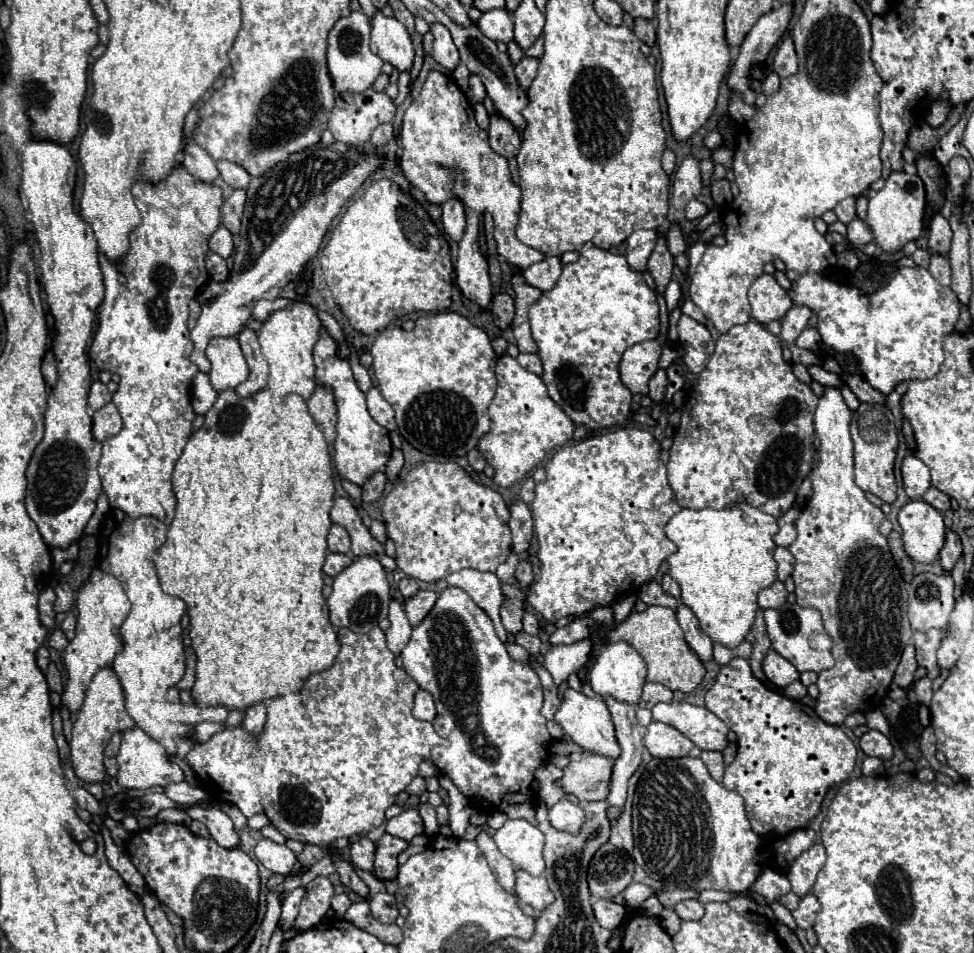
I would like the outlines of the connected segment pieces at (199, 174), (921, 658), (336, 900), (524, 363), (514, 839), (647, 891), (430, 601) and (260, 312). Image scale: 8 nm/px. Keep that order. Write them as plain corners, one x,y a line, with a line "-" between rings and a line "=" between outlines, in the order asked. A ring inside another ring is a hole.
188,142
184,146
184,158
182,158
184,168
198,180
212,184
218,178
218,168
216,162
208,156
208,152
204,148
200,148
194,142
=
946,628
930,632
914,632
914,648
916,648
916,660
920,666
928,670
928,678
934,680
940,674
940,668
936,664
936,650
940,648
942,640
946,636
=
336,894
334,898
332,898
332,908
336,910
336,916
342,916
346,910
348,910
348,906
350,906
352,902
350,902
350,898
348,898
348,894
=
518,354
518,358
516,358
518,362
520,362
520,366
522,368
526,368
526,370
530,370
530,372
534,372
534,374
542,374
542,362
540,362
540,358
538,358
538,354
=
508,818
504,826
494,832
492,838
500,852
508,856
514,864
518,864
522,870
530,872
532,876
540,876
544,872
544,836
538,826
522,818
=
632,882
632,884
622,892
622,896
624,896
624,902
626,902
628,908
638,908
638,906
640,906
652,892
654,892
654,890
652,890
650,886
=
418,590
414,596
404,598
404,612
406,612
406,616
408,616
412,626
418,626
424,620
424,616
434,606
436,598
438,596
432,590
=
276,298
276,300
258,300
254,310
252,310
252,318
258,322
266,322
270,314
274,314
276,310
282,310
286,306
290,306
292,300
290,298

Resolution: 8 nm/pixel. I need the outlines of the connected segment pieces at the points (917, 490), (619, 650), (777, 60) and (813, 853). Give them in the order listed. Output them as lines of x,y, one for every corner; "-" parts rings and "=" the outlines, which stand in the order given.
908,454
902,460
902,480
904,480
904,492
910,500
922,498
924,492
930,488
930,470
922,460
=
610,642
610,644
602,646
602,650
596,656
596,662
590,670
590,684
598,696
602,696
602,698
612,696
626,704
638,704
644,682
646,682
646,664
644,664
642,656
630,644
=
786,36
778,50
776,50
776,56
774,56
774,72
780,76
780,78
786,78
786,76
792,76
796,74
798,70
798,60
796,60
796,52
794,52
794,42
790,36
=
814,844
810,850
806,850
802,856
798,856
788,870
788,880
792,884
792,892
800,898
806,896
806,892
812,892
814,880
824,864
826,864
826,850
822,844

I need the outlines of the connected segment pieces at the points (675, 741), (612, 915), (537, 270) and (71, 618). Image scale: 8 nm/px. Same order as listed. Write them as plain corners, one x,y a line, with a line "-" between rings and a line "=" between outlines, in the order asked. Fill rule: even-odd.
650,722
646,726
644,744
656,758
682,758
688,756
694,746
682,732
662,722
=
600,898
592,904
594,908
594,914
596,914
596,920
600,922
600,926
604,928
610,928
610,930
616,930
622,920
624,920
624,914
626,914
626,908
624,904
616,904
614,900
606,900
606,898
=
546,256
542,262
536,262
532,266
528,266
524,270
524,278
528,284
536,286
538,290
546,292
550,288
554,288
558,276
562,272
562,264
560,264
560,258
556,256
=
68,612
66,618
62,620
60,628
62,628
62,632
66,634
66,638
72,640
72,638
74,638
74,630
76,630
76,614
74,614
74,612

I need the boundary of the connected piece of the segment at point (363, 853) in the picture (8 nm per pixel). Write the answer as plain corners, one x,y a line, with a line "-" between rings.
362,836
360,840
356,840
352,846
350,846
350,858
352,858
352,864
360,870
368,870
372,872
374,870
374,852
376,852
376,846
372,840
368,840
366,836

